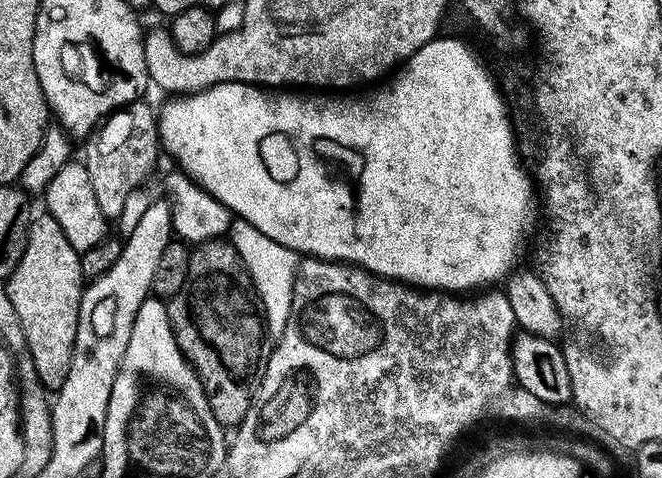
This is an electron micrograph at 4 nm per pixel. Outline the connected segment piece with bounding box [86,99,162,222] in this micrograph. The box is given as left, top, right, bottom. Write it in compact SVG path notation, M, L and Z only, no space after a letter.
M143 99L135 100L128 105L132 112L132 126L130 134L122 142L120 150L104 150L104 152L86 152L86 163L90 174L90 186L94 186L94 194L98 197L98 206L102 214L107 216L109 221L119 221L122 209L126 206L126 198L134 194L145 183L144 180L152 172L156 164L156 155L161 155L162 145L158 131L158 116Z

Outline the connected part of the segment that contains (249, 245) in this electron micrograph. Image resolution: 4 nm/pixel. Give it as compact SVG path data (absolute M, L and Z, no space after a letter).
M239 218L232 221L230 242L234 246L234 250L238 250L242 262L254 282L256 293L260 295L267 323L273 329L283 329L284 325L288 323L288 315L292 312L298 263L297 253L293 252L291 248L274 242L274 238L266 238L266 234L262 234L262 230L258 230L258 226L250 226L250 222Z

